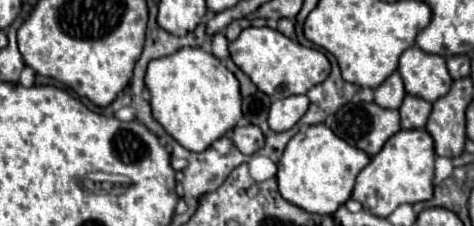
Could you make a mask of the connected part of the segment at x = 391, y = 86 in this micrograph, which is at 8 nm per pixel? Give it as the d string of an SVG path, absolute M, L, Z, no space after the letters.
M394 71L386 81L382 81L374 89L374 103L382 105L384 109L398 109L402 105L406 91L402 85L402 77L398 71Z

